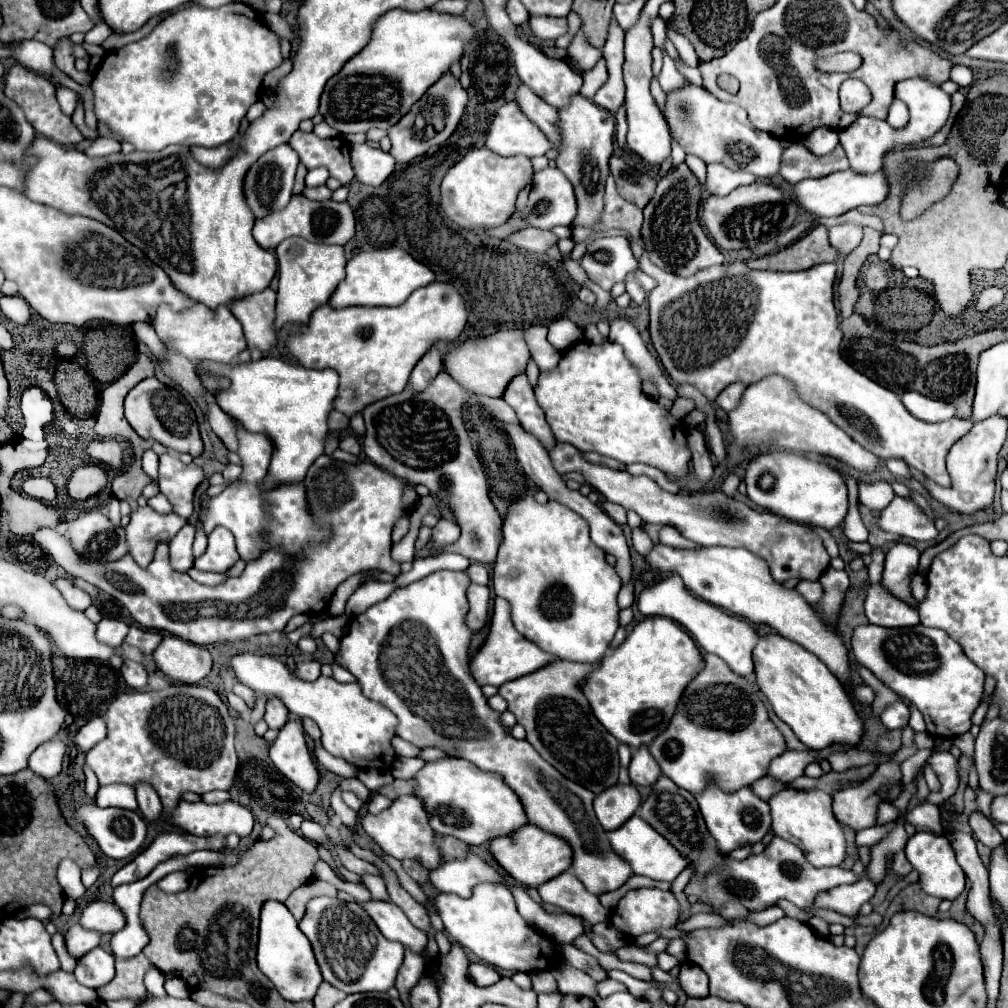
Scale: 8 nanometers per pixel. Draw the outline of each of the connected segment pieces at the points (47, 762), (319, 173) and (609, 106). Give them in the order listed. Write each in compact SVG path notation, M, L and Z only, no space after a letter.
M52 738L52 740L44 742L42 746L38 746L34 750L34 754L28 760L28 768L36 776L40 776L44 780L50 780L50 778L54 778L60 772L64 752L66 752L66 748L64 748L62 740Z
M316 168L316 170L308 170L306 176L306 186L314 188L314 186L322 186L328 180L328 172L324 168Z
M622 78L608 80L608 86L602 86L594 96L594 104L608 110L610 114L616 114L618 108L622 106L622 102L624 102L624 82L622 82Z

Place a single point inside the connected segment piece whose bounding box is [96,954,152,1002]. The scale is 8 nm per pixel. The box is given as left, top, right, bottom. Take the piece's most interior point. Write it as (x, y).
(127, 983)

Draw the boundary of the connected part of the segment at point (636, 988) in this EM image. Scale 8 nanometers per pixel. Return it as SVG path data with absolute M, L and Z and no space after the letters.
M608 970L608 978L614 978L614 980L626 984L626 986L628 986L628 992L630 992L632 996L636 996L636 998L642 998L644 990L650 988L648 982L644 982L644 980L636 980L636 978L632 978L630 974L620 972L620 970Z

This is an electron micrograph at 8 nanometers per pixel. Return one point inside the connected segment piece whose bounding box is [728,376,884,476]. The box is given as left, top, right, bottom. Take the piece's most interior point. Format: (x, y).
(769, 414)

